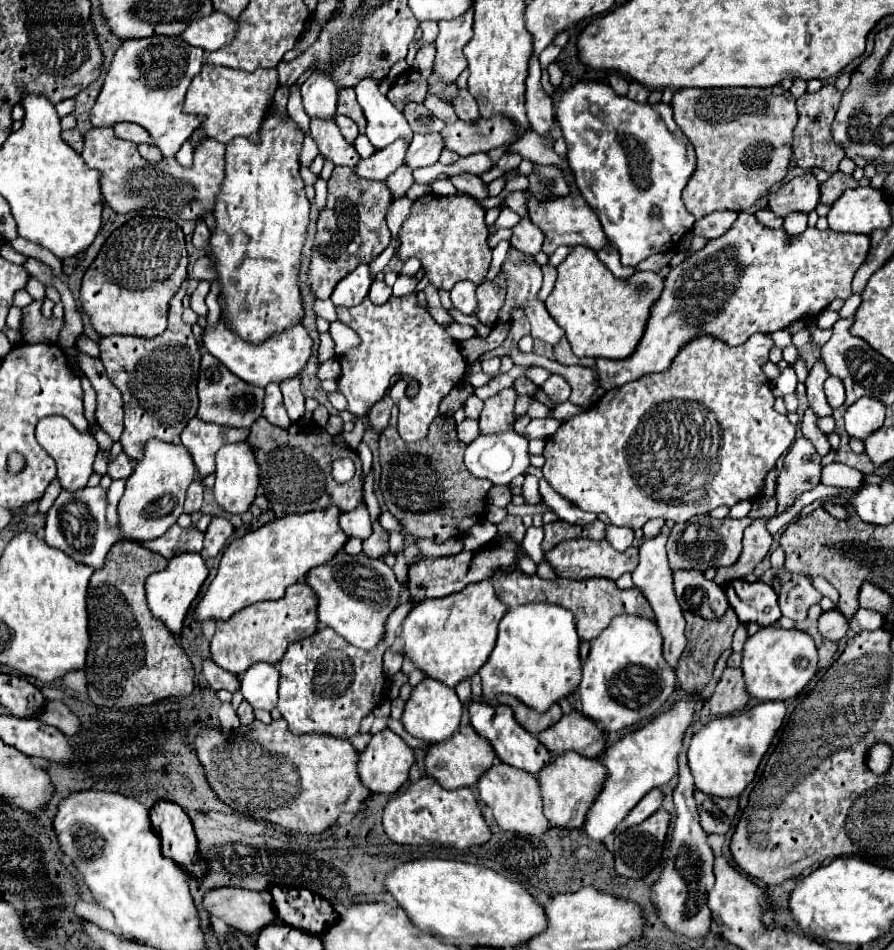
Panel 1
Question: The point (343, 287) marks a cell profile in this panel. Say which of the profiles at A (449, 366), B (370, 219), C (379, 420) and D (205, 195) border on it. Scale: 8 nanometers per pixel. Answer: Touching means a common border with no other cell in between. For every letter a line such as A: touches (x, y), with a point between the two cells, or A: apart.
A: touches (352, 306)
B: touches (346, 276)
C: apart
D: apart

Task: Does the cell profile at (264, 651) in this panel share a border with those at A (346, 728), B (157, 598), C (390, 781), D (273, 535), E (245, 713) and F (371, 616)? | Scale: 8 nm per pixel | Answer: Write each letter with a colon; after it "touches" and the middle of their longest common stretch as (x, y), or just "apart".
A: touches (297, 641)
B: apart
C: apart
D: touches (261, 601)
E: apart
F: touches (315, 600)

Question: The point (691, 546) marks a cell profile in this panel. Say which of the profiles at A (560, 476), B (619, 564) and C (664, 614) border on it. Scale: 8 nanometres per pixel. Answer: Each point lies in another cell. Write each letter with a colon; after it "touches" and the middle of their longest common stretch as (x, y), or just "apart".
A: touches (689, 519)
B: apart
C: touches (667, 555)

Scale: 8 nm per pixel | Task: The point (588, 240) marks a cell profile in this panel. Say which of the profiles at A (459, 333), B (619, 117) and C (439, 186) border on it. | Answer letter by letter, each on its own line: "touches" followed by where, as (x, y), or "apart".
A: apart
B: touches (597, 216)
C: apart

